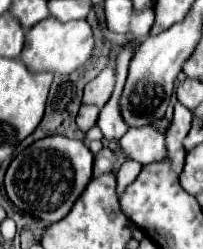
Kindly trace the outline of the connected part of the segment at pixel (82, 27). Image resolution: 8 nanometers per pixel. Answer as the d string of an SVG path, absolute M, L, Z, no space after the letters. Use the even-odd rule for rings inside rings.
M48 17L48 19L36 23L28 31L24 49L20 53L20 61L32 73L48 71L48 73L68 75L68 73L72 73L74 69L78 69L80 65L84 65L90 59L92 49L94 49L94 37L92 37L92 29L90 29L86 19L62 23L62 21L54 19L54 17Z

